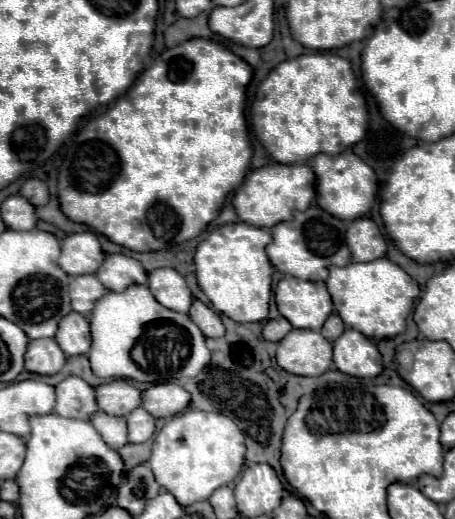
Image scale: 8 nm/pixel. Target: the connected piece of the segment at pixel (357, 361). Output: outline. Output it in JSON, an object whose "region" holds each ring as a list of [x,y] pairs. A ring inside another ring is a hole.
{"region":[[[346,329],[334,343],[334,365],[352,377],[376,377],[382,371],[382,355],[360,331]]]}

